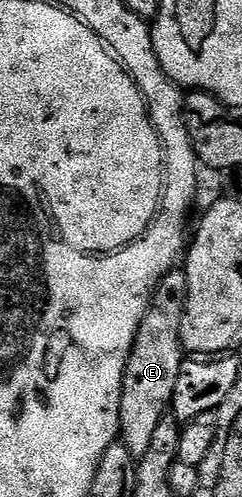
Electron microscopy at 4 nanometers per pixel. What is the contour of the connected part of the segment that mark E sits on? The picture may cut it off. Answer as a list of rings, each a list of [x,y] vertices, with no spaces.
[[[171,271],[158,282],[158,290],[148,302],[149,308],[142,317],[134,336],[134,346],[126,360],[126,374],[122,380],[120,399],[120,441],[136,459],[148,451],[148,443],[156,431],[156,423],[167,416],[168,406],[174,400],[176,375],[184,360],[180,339],[182,316],[188,299],[188,279],[185,272]]]

